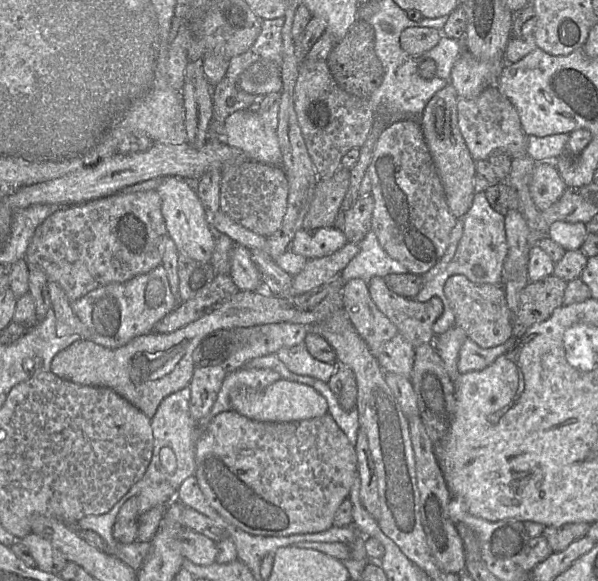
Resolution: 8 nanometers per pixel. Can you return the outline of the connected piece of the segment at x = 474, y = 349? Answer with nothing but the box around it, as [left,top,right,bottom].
[458,337,515,374]

